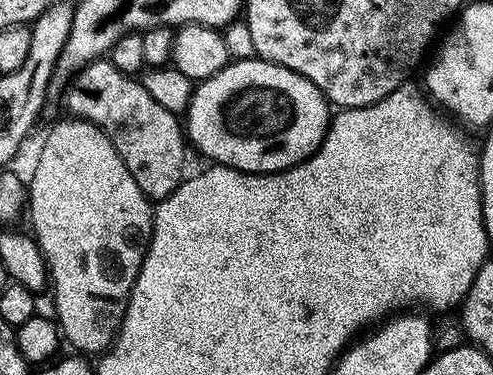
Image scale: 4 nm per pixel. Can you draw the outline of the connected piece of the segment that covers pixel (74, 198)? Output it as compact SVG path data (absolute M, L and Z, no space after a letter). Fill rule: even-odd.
M65 118L47 133L38 151L34 176L28 179L28 215L30 211L32 234L46 258L48 287L54 290L53 314L61 328L61 338L78 350L75 352L102 353L113 344L122 327L130 291L154 232L154 207L102 129L86 119Z

